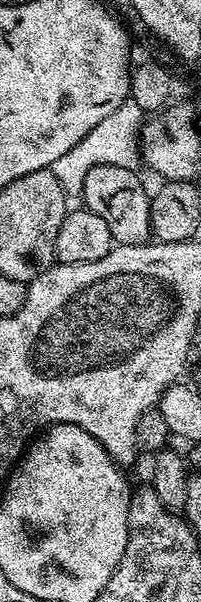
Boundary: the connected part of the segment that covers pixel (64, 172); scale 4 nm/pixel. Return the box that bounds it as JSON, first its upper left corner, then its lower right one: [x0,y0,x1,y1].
[52,99,144,197]

